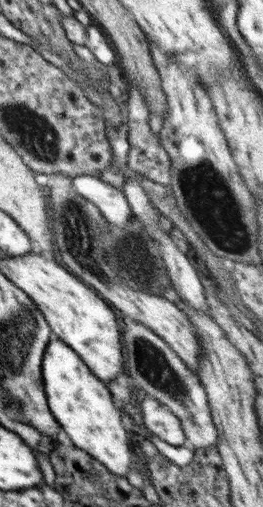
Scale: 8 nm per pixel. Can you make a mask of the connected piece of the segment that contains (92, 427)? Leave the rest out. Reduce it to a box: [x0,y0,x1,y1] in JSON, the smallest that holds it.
[42,337,135,478]

